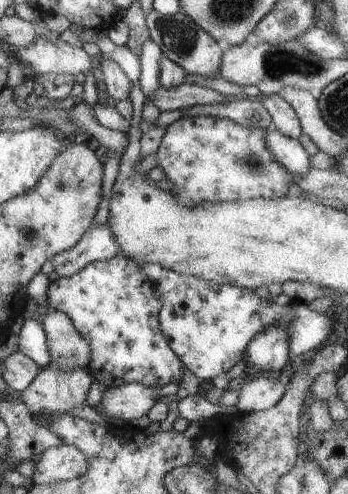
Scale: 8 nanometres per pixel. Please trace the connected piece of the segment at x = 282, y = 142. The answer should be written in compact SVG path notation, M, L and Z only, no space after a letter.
M277 130L267 131L267 150L271 150L271 156L275 156L291 175L303 176L313 168L311 156L299 140L288 138Z

